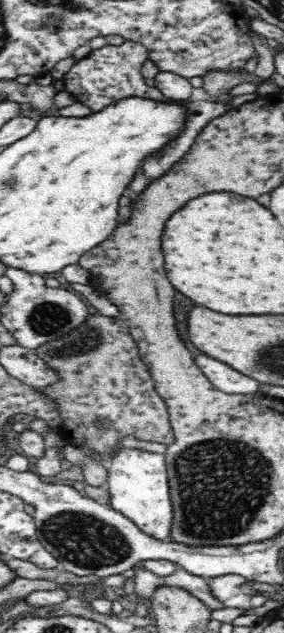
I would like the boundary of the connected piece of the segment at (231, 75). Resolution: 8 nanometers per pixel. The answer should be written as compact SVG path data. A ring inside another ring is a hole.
M239 68L238 71L228 69L227 71L217 71L216 69L210 69L209 72L205 72L199 83L203 83L204 89L207 93L215 97L227 96L230 89L235 85L241 85L241 83L255 83L255 85L261 85L265 83L267 78L259 77L255 72L249 72L245 68Z

